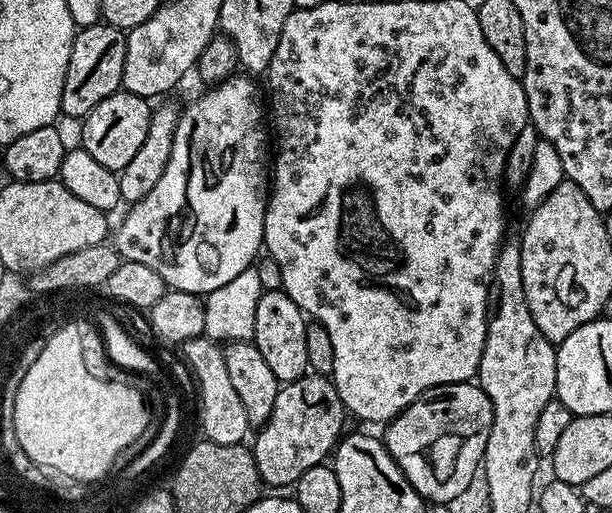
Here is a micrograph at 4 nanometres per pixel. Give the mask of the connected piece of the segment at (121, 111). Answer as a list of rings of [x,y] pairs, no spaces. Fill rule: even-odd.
[[[123,90],[102,98],[102,102],[98,102],[98,106],[94,106],[94,110],[83,117],[84,129],[80,132],[84,139],[81,140],[82,146],[90,154],[90,158],[102,162],[106,170],[119,174],[130,163],[130,158],[134,158],[134,153],[142,147],[146,130],[150,130],[152,110],[153,105],[145,97]]]

